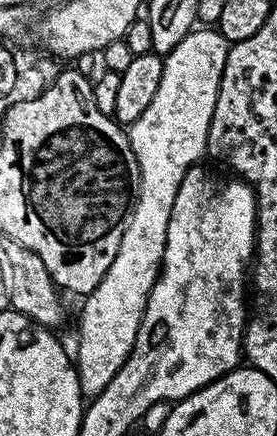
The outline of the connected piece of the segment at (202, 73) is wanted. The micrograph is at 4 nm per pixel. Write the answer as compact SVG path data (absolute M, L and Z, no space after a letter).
M196 27L192 29L189 35L185 35L185 39L181 39L181 43L177 43L177 47L173 47L173 51L169 51L163 57L163 74L161 75L160 86L157 87L157 93L153 96L153 101L149 103L149 107L141 112L141 117L129 126L131 150L139 168L139 179L137 192L133 197L133 208L130 210L127 219L125 235L121 235L121 247L117 247L117 259L113 259L113 264L110 265L109 271L105 271L101 283L97 283L97 287L82 298L83 310L79 313L79 357L77 353L77 368L79 371L79 386L84 398L90 399L96 397L101 391L105 391L105 387L109 387L109 379L113 379L113 375L117 375L117 371L121 371L125 359L129 359L129 355L133 351L133 343L137 339L137 331L141 327L141 319L145 311L145 303L149 299L149 291L153 287L155 280L159 278L159 266L163 263L163 252L165 251L165 235L169 227L169 215L173 211L173 199L177 199L177 187L181 187L181 179L185 179L185 175L191 170L191 166L200 160L201 147L207 144L207 132L209 131L209 123L213 119L213 107L217 107L217 91L221 83L221 75L225 71L228 48L229 43L224 39L218 28Z

